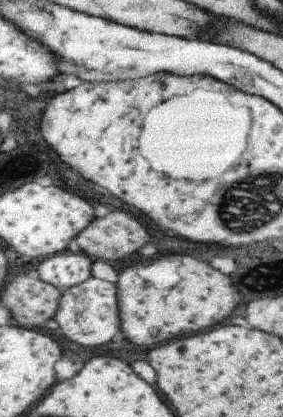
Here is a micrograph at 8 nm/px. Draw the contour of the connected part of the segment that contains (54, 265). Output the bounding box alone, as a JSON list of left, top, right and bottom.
[37,250,94,290]

